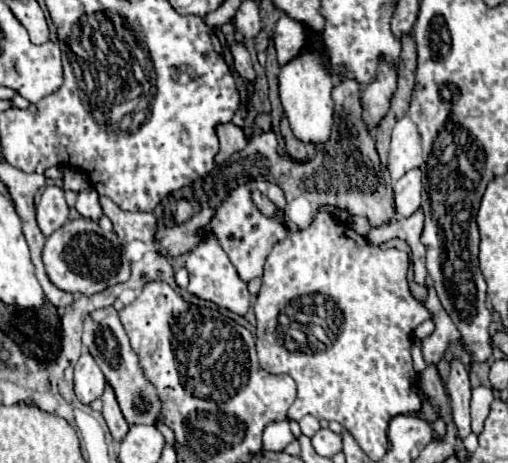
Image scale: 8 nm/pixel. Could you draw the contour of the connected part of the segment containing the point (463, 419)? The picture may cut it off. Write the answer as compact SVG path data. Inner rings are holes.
M459 360L451 362L451 374L447 382L447 394L451 398L453 422L457 426L459 438L467 438L471 434L471 418L469 418L469 400L471 400L471 384L465 366Z

